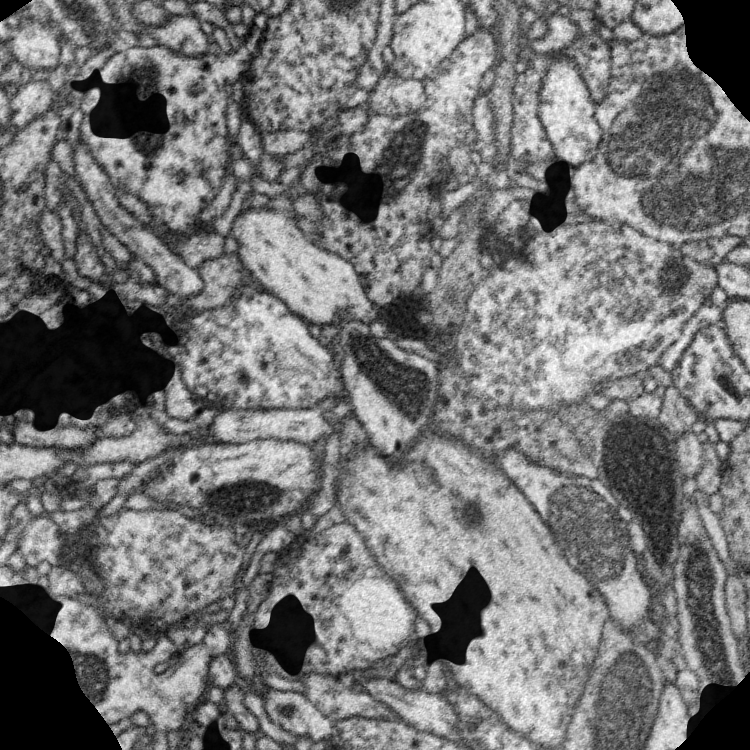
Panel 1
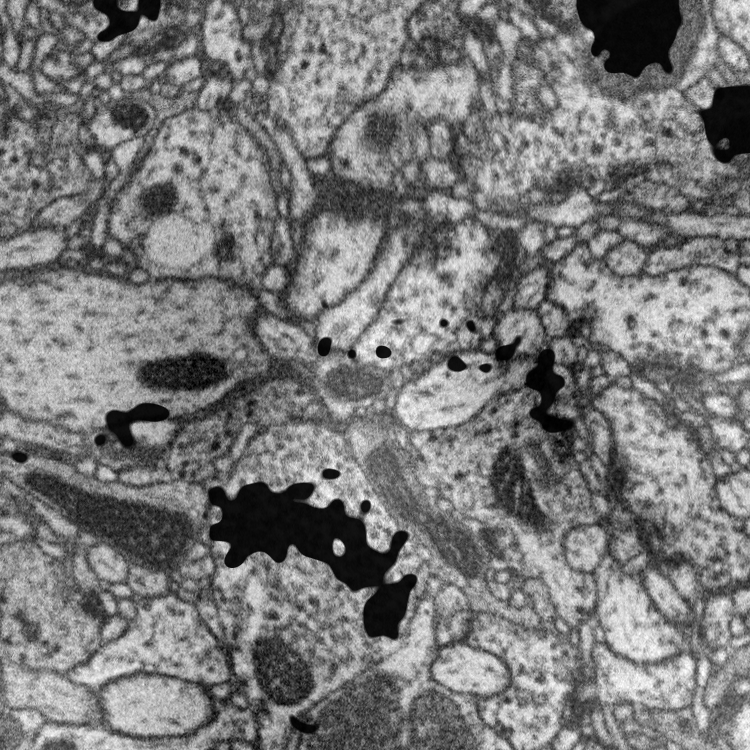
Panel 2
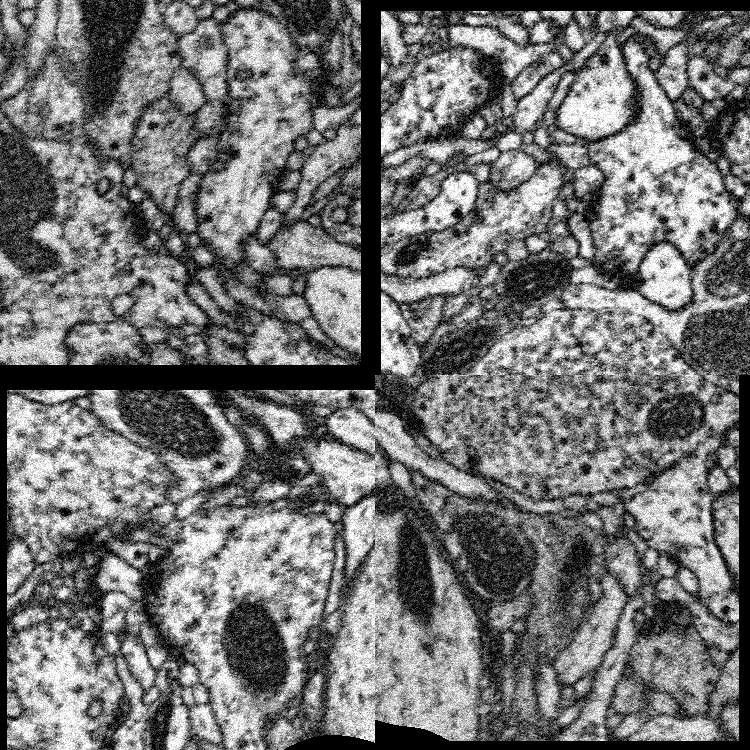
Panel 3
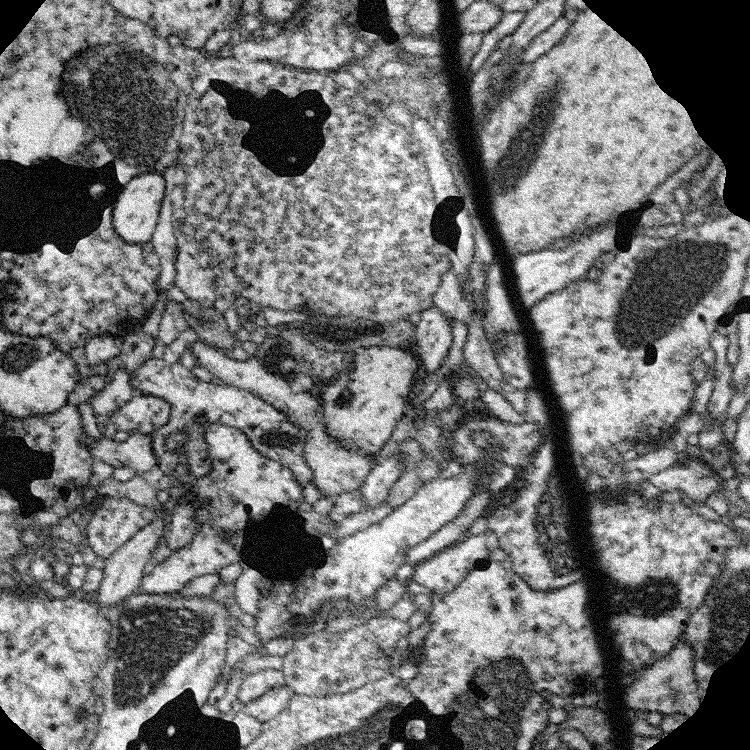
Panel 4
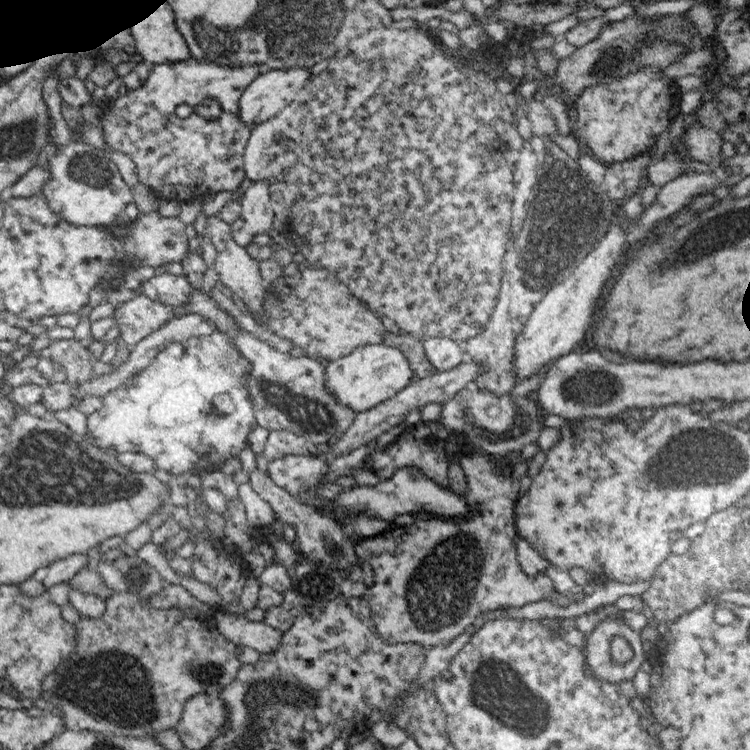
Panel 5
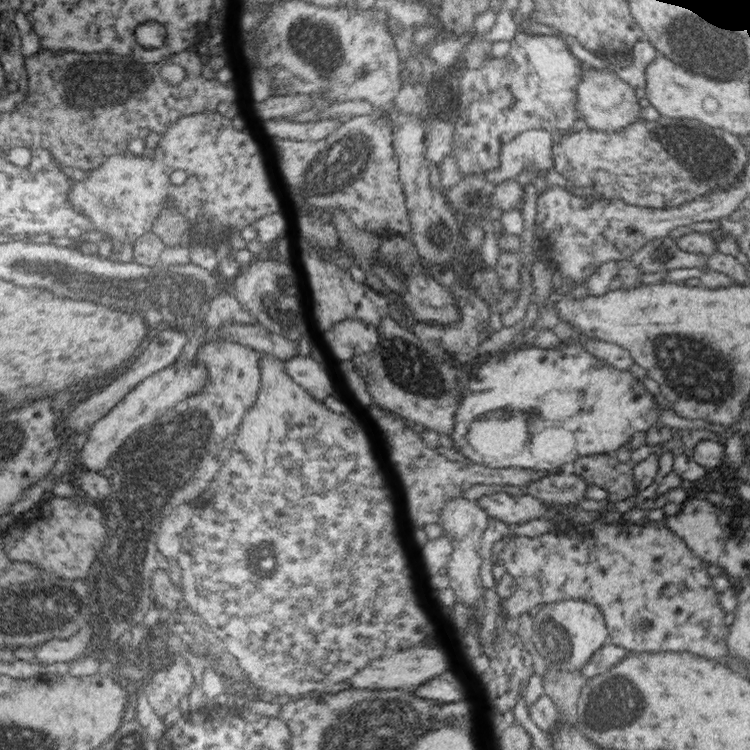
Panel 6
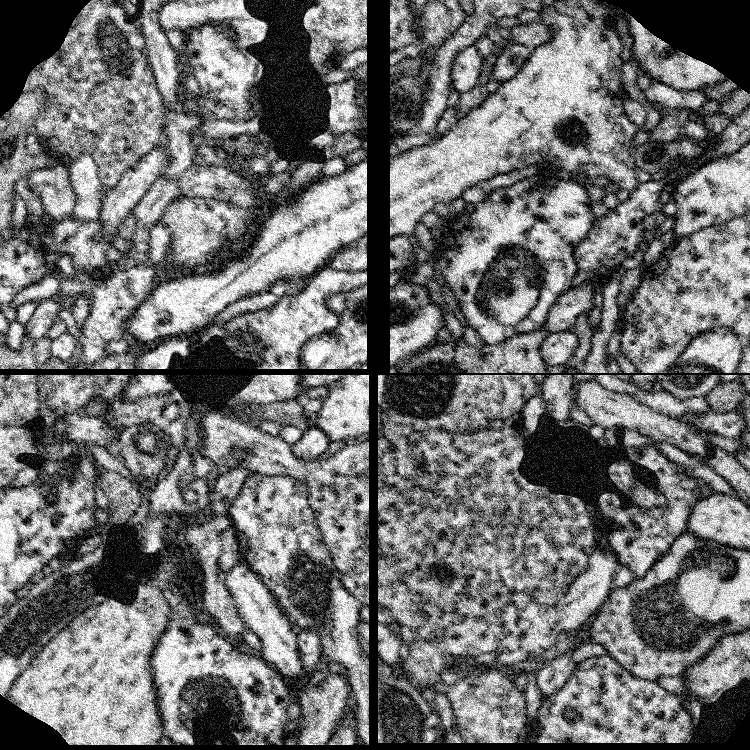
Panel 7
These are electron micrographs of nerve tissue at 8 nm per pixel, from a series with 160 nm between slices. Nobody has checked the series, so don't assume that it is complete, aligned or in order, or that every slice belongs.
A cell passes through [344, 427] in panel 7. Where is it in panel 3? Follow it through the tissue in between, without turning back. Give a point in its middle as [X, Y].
[347, 304]

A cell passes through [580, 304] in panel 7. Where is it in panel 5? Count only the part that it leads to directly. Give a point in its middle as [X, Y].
[138, 317]

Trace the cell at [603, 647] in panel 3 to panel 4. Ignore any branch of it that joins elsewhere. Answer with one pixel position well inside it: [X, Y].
[478, 17]

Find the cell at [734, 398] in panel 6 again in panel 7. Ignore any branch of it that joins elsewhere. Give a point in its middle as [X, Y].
[566, 104]

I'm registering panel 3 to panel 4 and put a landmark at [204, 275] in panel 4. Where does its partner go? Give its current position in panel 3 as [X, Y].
[573, 305]

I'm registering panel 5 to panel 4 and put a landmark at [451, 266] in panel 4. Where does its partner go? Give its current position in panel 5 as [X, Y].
[476, 314]

